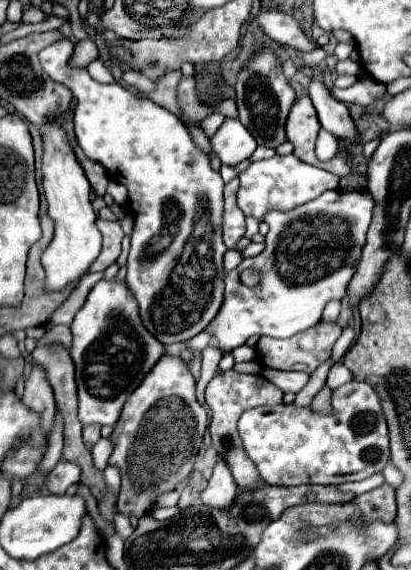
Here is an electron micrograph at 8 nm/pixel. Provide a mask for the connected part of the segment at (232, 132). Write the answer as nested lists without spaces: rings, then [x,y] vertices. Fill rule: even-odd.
[[[236,117],[226,119],[210,141],[212,141],[212,149],[216,151],[220,161],[230,167],[248,159],[256,149],[254,137]]]

